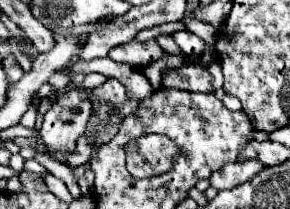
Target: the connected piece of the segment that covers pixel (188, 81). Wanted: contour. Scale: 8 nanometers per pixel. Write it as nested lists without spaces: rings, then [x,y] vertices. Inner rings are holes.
[[[184,65],[178,69],[168,69],[166,77],[162,77],[162,87],[180,87],[184,91],[212,91],[210,87],[210,73],[198,65]]]

